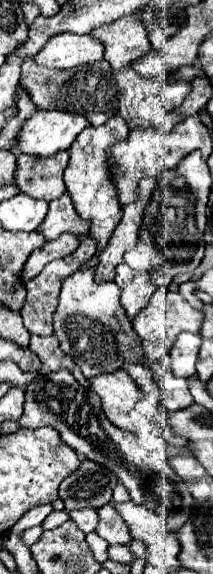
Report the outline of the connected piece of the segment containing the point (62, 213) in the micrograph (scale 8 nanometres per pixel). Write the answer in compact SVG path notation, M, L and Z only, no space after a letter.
M65 193L61 199L53 199L49 203L49 213L45 221L39 225L39 231L45 235L47 241L59 237L65 231L85 235L89 231L89 221L77 217L77 211L73 209L73 199Z

